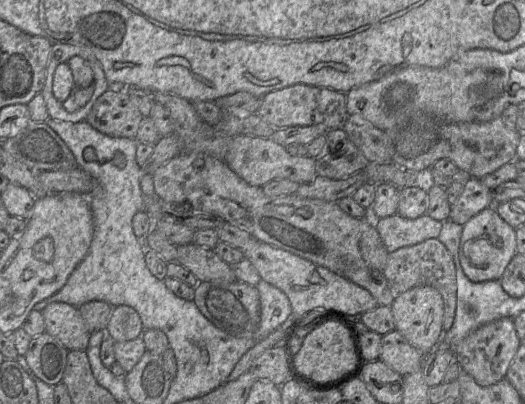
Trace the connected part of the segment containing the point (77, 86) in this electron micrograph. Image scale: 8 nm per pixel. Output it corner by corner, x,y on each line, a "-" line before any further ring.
80,56
71,57
67,63
73,73
74,86
62,105
67,112
75,112
92,96
95,89
94,74
90,64

